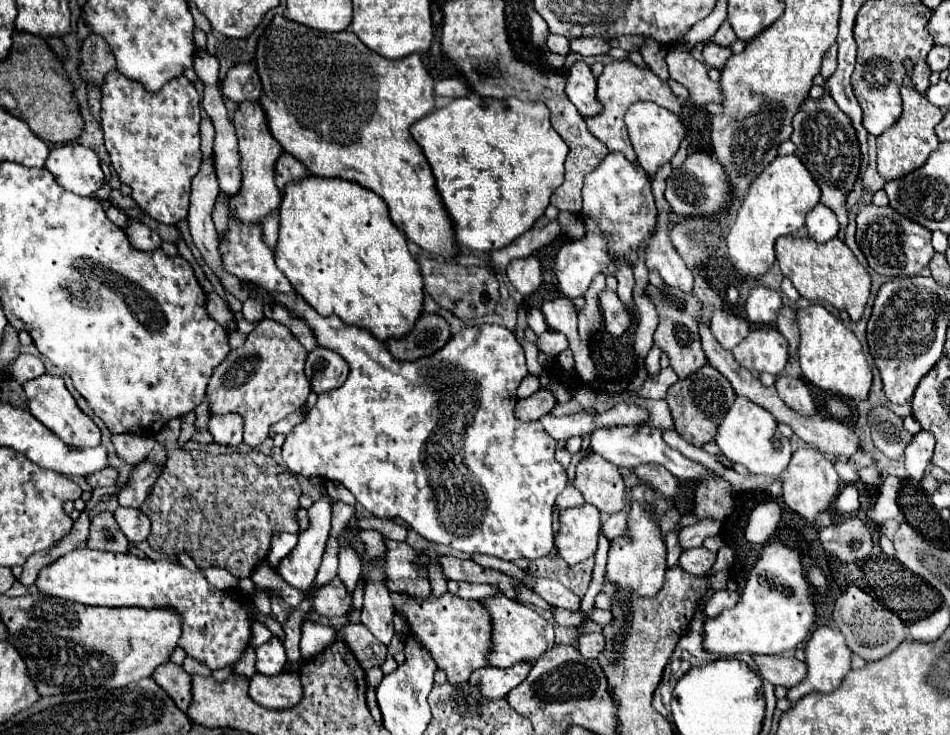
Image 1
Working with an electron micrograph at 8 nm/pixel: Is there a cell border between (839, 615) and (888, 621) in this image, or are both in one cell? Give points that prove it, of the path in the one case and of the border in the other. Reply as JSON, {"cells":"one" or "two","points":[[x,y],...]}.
{"cells":"one","points":[[862,617]]}

